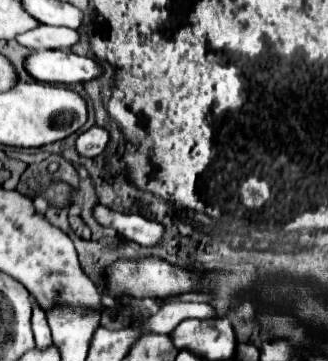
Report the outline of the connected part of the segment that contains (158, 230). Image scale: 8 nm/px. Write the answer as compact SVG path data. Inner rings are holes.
M103 204L93 206L93 216L99 224L115 228L127 240L133 240L145 248L157 248L163 244L165 226L157 220L147 220L139 214L121 214L113 212Z

